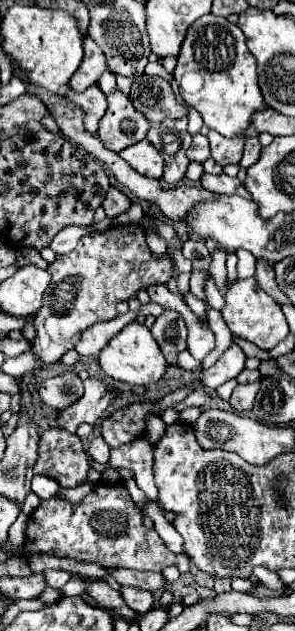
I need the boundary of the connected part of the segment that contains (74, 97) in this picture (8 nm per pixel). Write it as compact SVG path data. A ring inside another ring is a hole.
M92 83L88 89L84 89L82 93L74 91L70 85L64 85L62 89L64 97L72 103L76 103L84 113L84 127L90 131L90 133L96 133L98 131L98 123L104 115L104 109L106 109L106 95L102 93L102 89Z

